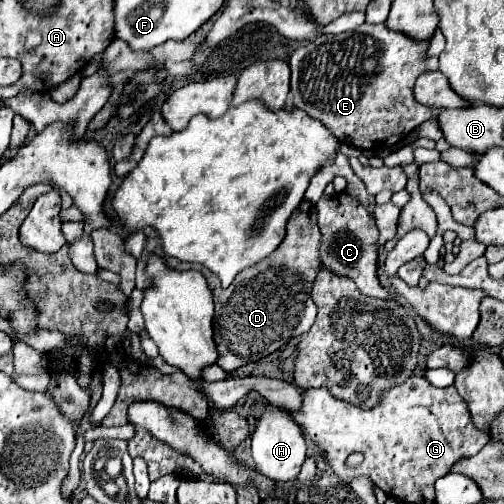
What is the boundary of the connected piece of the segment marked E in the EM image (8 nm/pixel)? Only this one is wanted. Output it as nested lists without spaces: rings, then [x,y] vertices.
[[[363,23],[361,27],[339,35],[319,35],[313,43],[297,47],[289,57],[293,103],[311,119],[317,119],[323,125],[327,125],[327,129],[337,137],[339,143],[347,143],[373,153],[381,149],[391,149],[395,143],[403,141],[415,127],[419,127],[423,121],[431,117],[431,111],[423,109],[423,105],[419,105],[411,97],[415,79],[425,71],[439,69],[438,57],[425,58],[427,47],[429,41],[421,43],[411,37],[407,39],[407,35],[403,33],[389,31],[385,23]]]

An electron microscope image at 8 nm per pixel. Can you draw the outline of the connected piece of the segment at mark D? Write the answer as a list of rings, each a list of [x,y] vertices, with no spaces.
[[[305,199],[305,201],[301,201],[299,209],[295,209],[295,213],[291,215],[283,243],[257,265],[237,273],[237,277],[233,279],[233,283],[227,289],[221,289],[219,279],[209,269],[199,267],[199,271],[207,279],[209,289],[215,295],[213,327],[215,327],[215,343],[219,349],[219,361],[217,361],[219,367],[223,367],[227,373],[231,373],[247,363],[267,357],[269,353],[281,349],[289,339],[299,337],[311,329],[315,315],[317,315],[317,307],[311,301],[311,285],[319,273],[319,255],[317,253],[319,253],[319,227],[315,221],[315,205]]]

